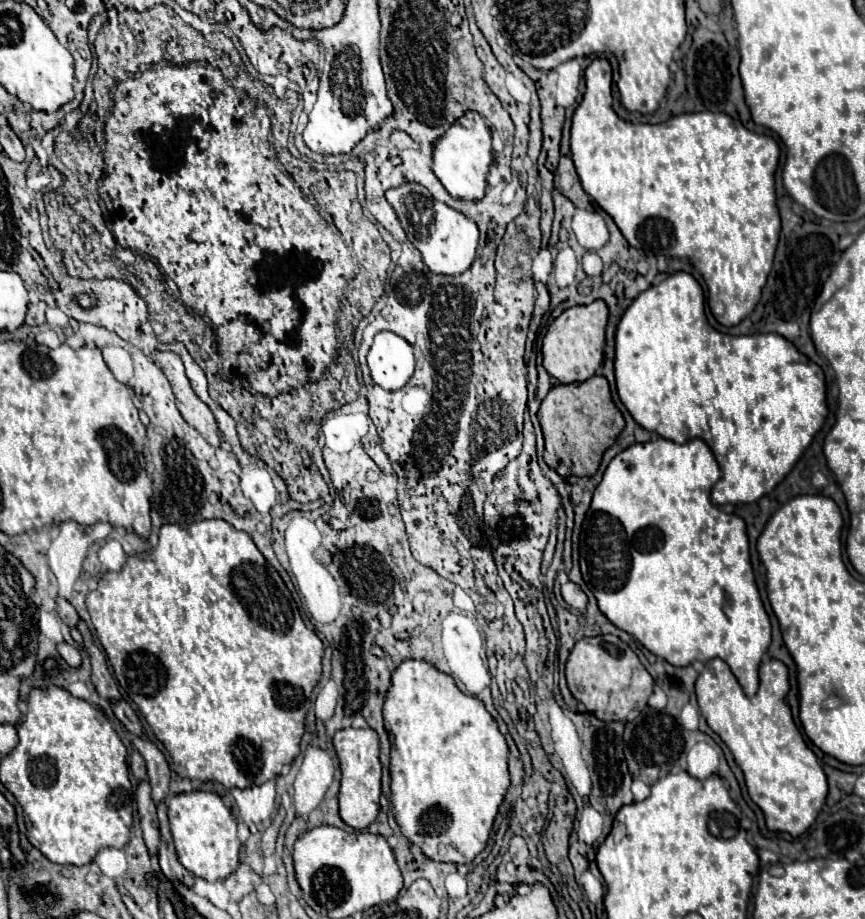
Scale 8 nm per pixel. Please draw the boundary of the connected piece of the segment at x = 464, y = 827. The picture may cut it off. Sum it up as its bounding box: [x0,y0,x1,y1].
[383,660,509,862]

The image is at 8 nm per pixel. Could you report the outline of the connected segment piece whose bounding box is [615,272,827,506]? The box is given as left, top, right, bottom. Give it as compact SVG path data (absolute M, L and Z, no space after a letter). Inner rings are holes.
M687 272L669 274L663 282L659 282L655 286L651 286L649 290L641 292L641 296L637 296L637 300L633 300L633 304L621 316L617 332L615 332L615 382L617 382L617 394L623 402L623 406L629 410L629 414L633 416L633 420L641 428L645 428L649 432L657 432L661 438L677 442L677 444L683 444L691 438L699 438L711 448L711 452L715 454L715 460L719 462L721 472L723 472L721 480L713 486L713 492L711 492L711 502L717 504L717 506L737 504L737 502L749 504L749 502L759 500L763 494L771 492L789 474L789 470L795 466L795 462L799 460L803 450L811 444L815 432L823 426L825 416L827 416L823 370L817 364L813 364L805 354L801 354L789 340L785 340L779 334L727 336L727 334L713 330L707 324L707 318L705 318L705 312L703 312L703 290L701 290L699 282Z

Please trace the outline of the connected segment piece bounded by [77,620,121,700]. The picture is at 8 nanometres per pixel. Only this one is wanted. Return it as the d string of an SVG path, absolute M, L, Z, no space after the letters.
M79 620L77 624L77 630L81 632L83 636L83 646L91 658L91 682L97 690L97 694L101 698L107 698L107 700L119 700L121 694L119 694L119 688L117 688L117 680L113 678L113 674L109 672L109 666L107 666L107 656L93 644L93 636L85 624L85 620Z

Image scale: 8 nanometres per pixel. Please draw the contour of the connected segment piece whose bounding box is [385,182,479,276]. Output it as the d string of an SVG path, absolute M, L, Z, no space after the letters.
M413 182L387 190L385 198L395 208L409 242L421 252L421 258L431 272L455 276L473 264L479 244L479 228L469 216L435 200L425 186Z

